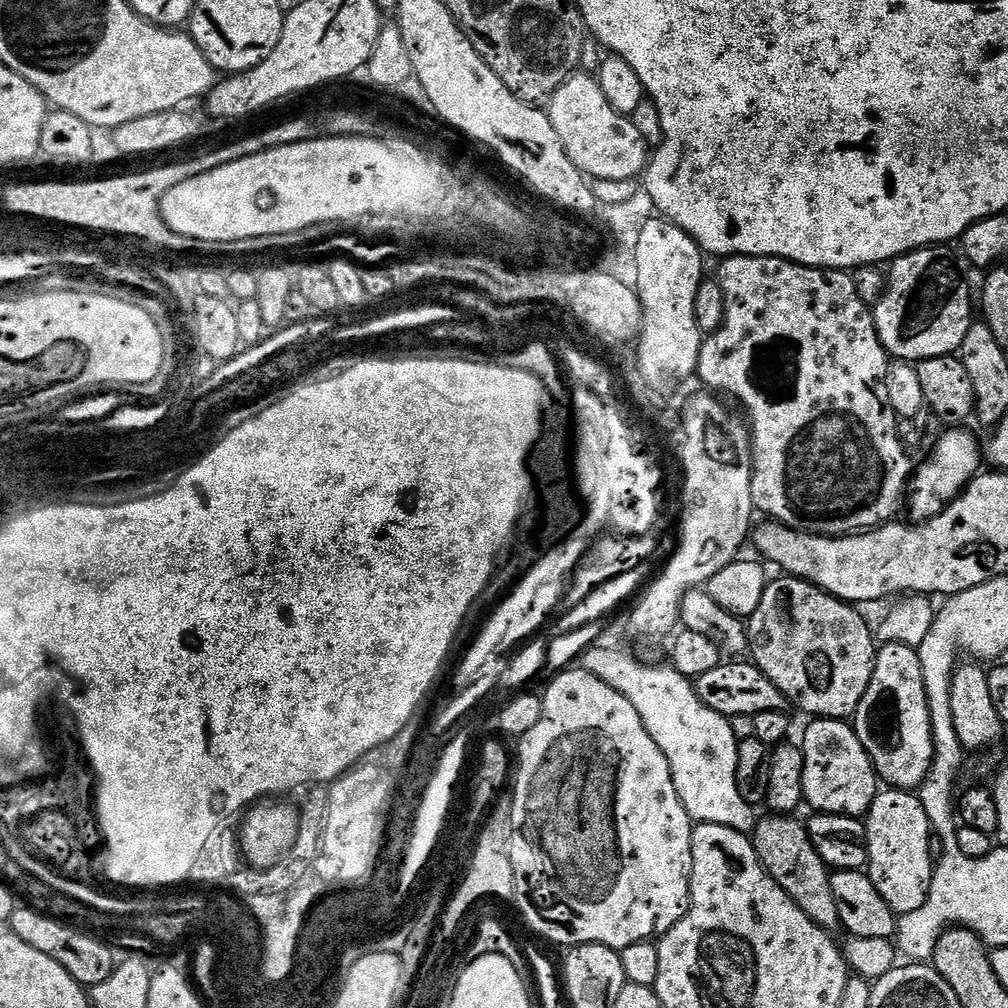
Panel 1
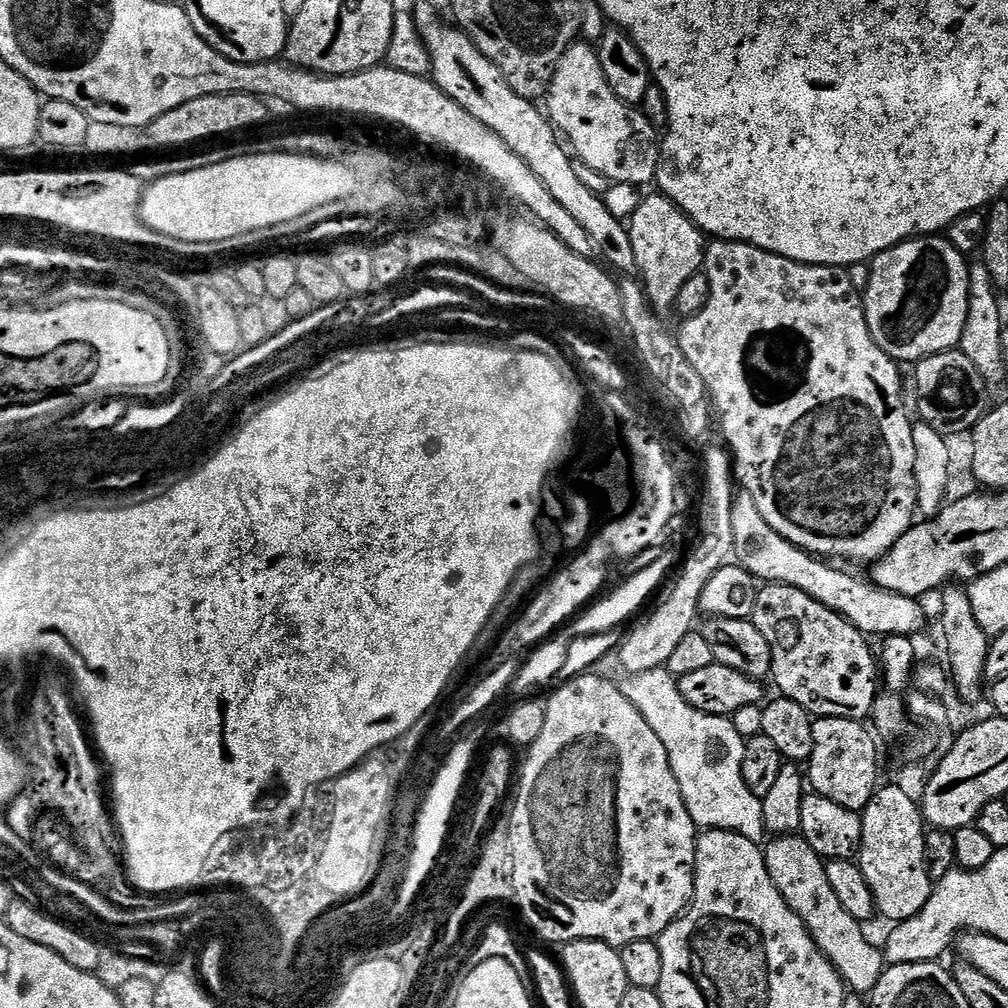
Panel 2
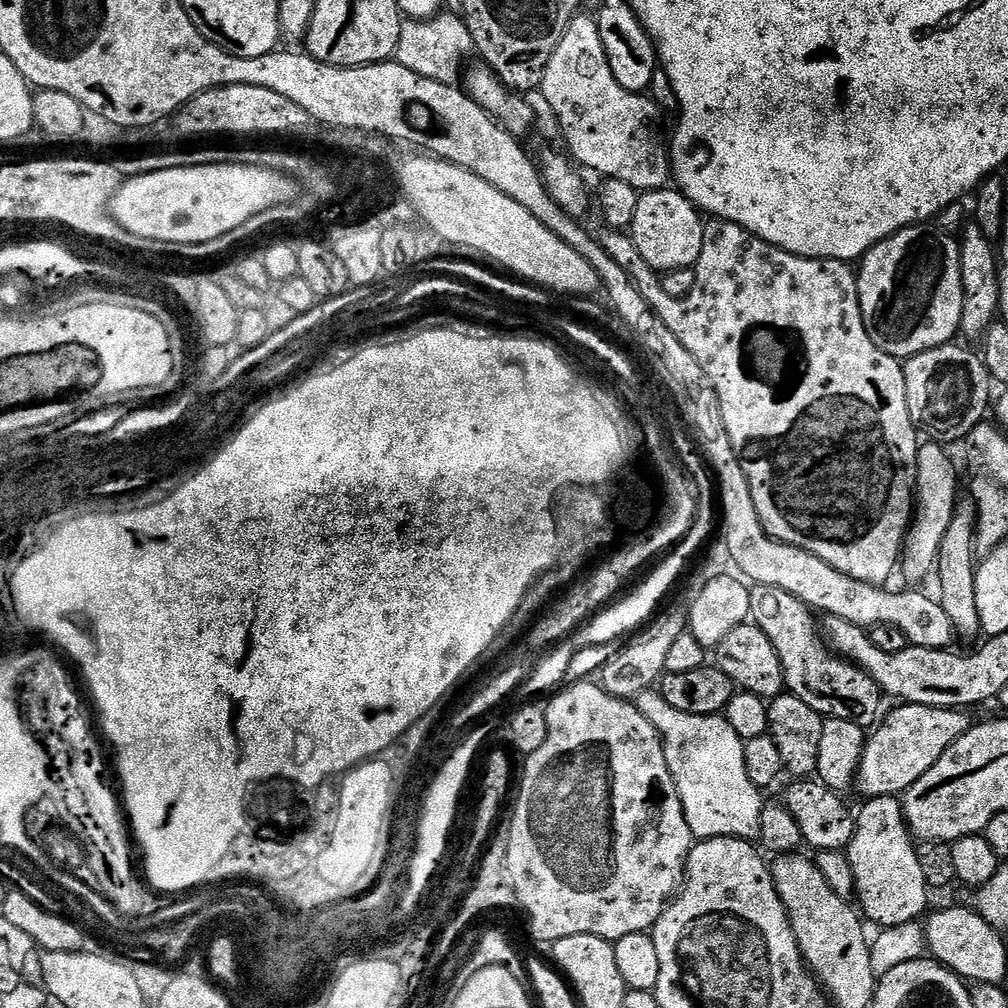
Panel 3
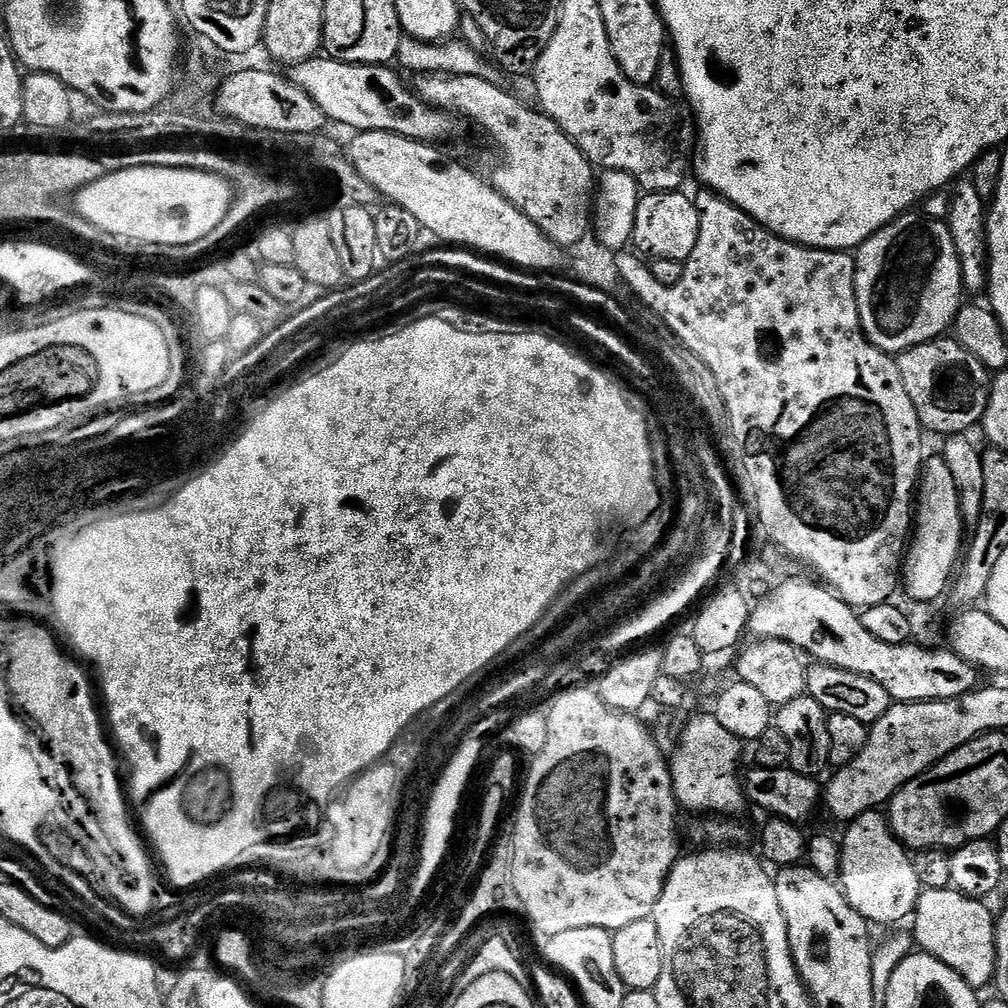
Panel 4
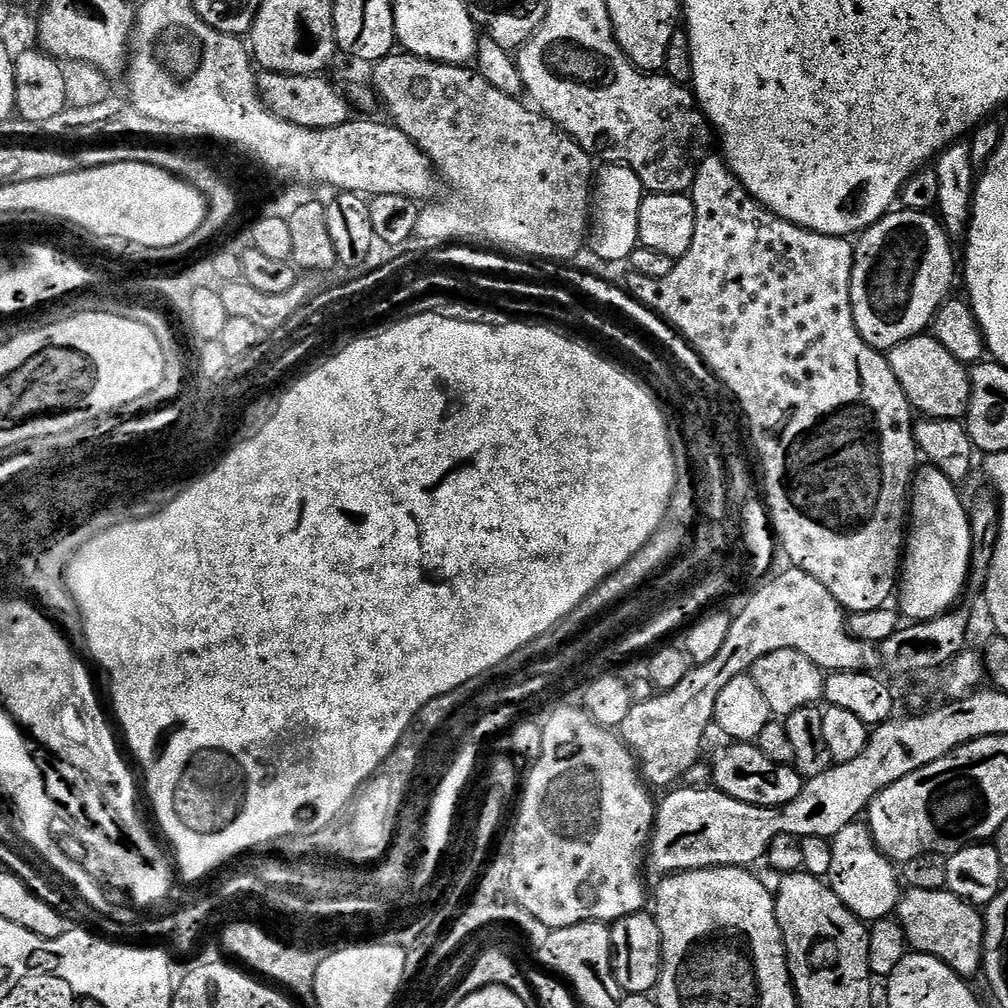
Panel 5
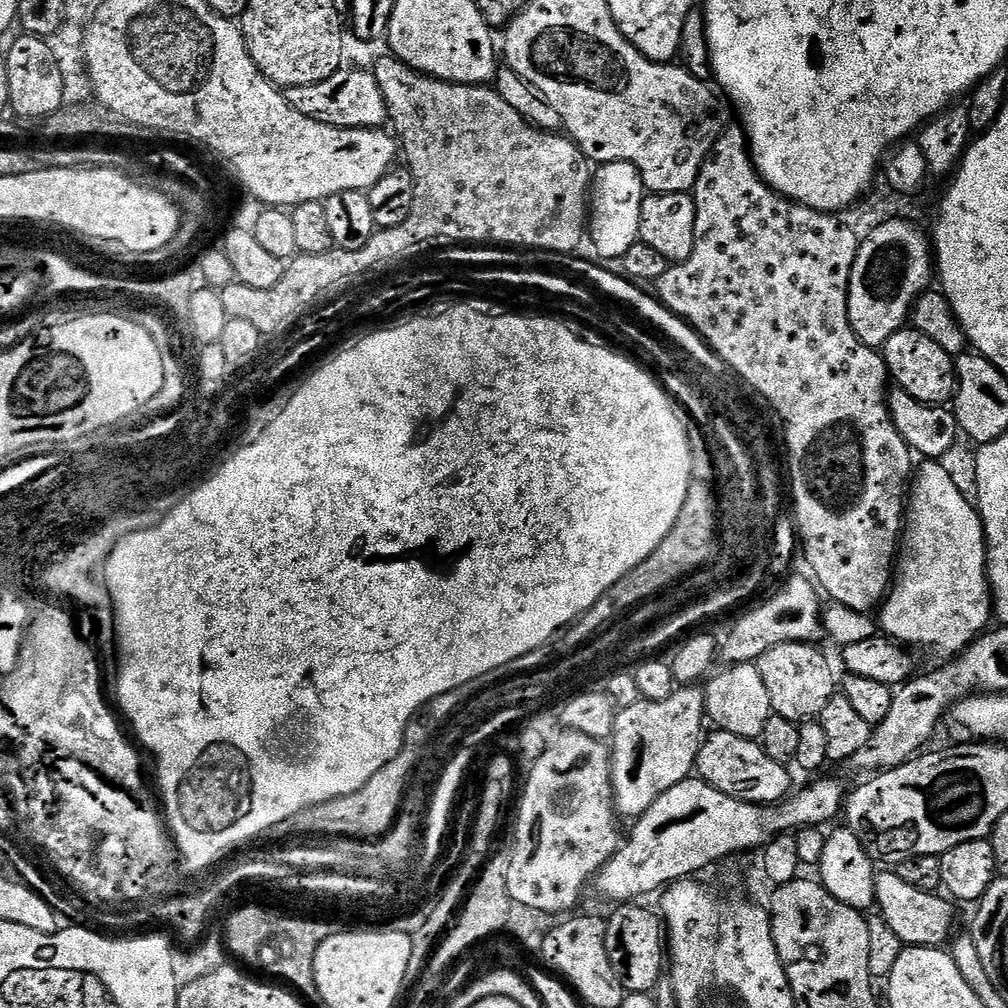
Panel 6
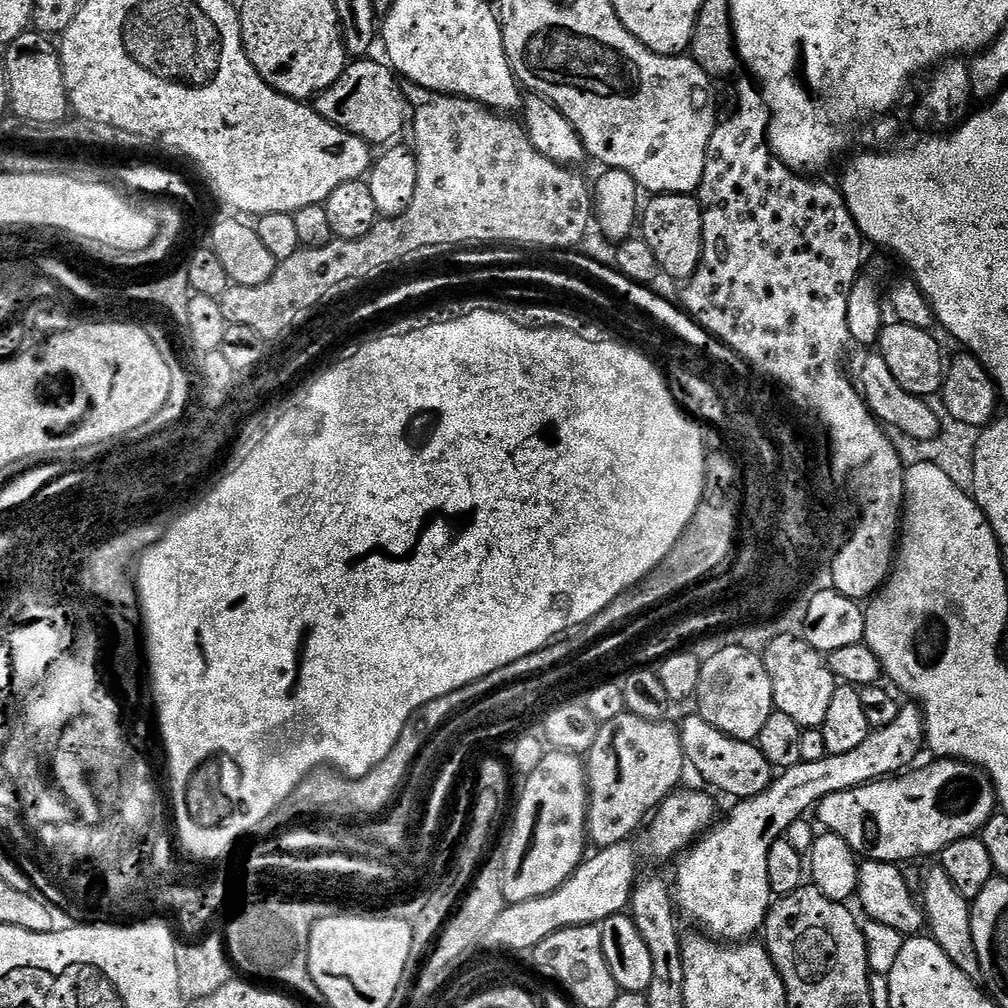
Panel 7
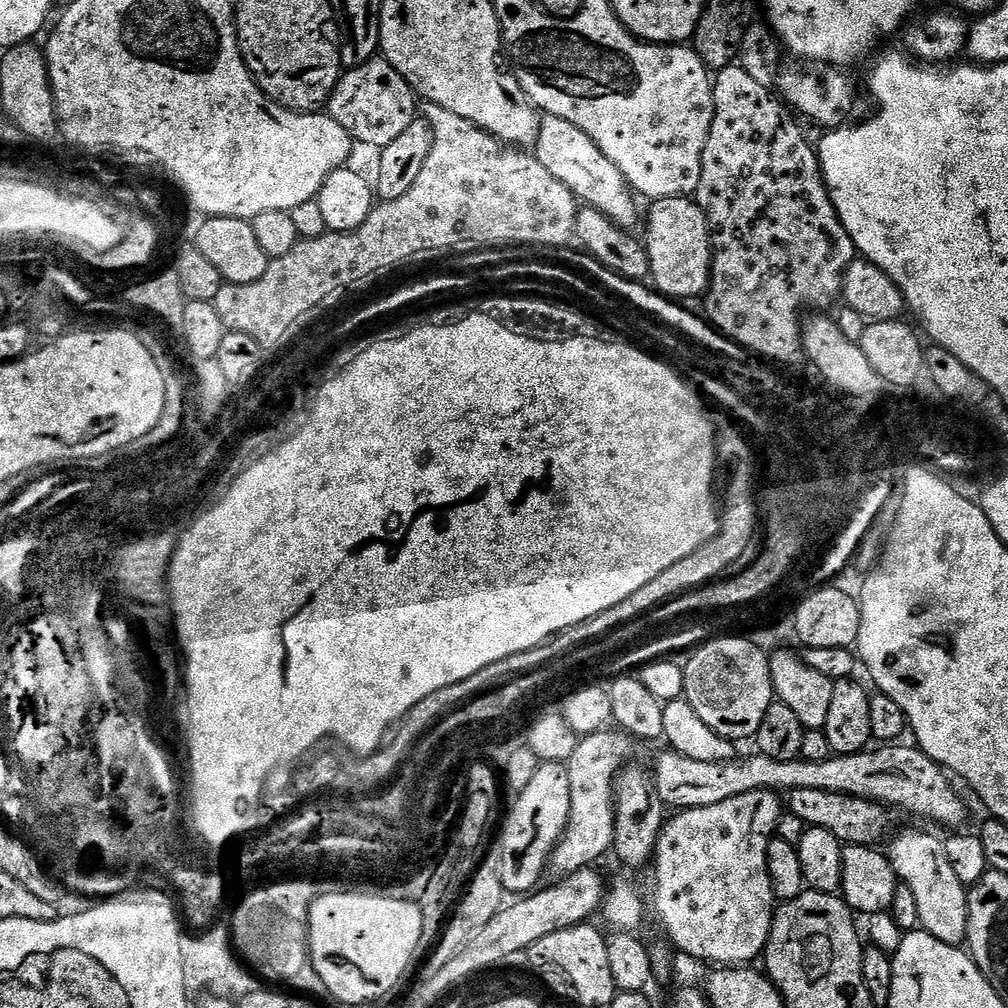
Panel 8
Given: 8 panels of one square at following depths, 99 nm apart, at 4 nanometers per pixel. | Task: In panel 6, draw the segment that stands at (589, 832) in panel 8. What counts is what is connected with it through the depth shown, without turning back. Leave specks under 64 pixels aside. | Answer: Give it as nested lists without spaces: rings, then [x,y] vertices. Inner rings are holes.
[[[677,687],[666,702],[641,698],[636,704],[619,709],[614,722],[612,753],[612,794],[621,817],[638,818],[678,782],[689,779],[696,767],[700,745],[706,735],[704,688]]]

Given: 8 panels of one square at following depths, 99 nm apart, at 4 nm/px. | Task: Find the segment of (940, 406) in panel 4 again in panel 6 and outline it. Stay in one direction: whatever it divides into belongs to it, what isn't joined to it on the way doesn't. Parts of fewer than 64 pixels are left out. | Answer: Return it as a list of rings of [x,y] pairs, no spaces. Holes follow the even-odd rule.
[[[905,326],[885,342],[882,355],[888,367],[891,383],[897,388],[906,390],[910,398],[918,398],[918,402],[947,405],[956,395],[956,362],[938,342],[926,338],[917,328]]]

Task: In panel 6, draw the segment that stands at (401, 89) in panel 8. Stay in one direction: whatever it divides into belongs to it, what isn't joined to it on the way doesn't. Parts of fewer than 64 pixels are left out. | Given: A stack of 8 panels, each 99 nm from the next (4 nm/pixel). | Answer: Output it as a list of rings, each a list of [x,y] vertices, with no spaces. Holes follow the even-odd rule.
[[[348,68],[336,72],[322,82],[310,86],[294,86],[287,89],[290,106],[314,122],[326,122],[326,126],[339,128],[378,128],[389,123],[386,98],[382,96],[382,86],[378,86],[375,71],[363,72],[360,68]]]

